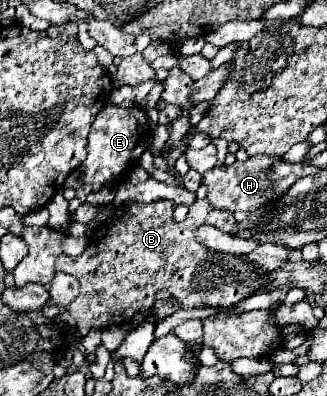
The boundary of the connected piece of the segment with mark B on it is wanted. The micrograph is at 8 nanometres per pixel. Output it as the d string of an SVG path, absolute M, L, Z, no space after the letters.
M204 198L204 200L196 200L190 206L188 218L184 222L176 222L172 218L174 208L176 208L176 202L172 202L172 200L156 200L150 204L132 202L132 204L120 206L104 222L100 222L96 226L96 230L90 236L88 248L80 256L72 258L72 256L62 254L56 260L56 270L74 276L80 282L80 296L74 300L74 304L68 306L68 312L78 322L80 336L86 336L88 330L102 330L112 324L120 324L120 320L130 320L136 312L150 308L154 304L156 292L160 292L160 290L170 292L186 310L190 310L190 308L196 308L198 304L208 304L208 306L236 304L236 302L252 296L254 290L264 284L264 278L268 272L242 262L234 254L212 252L212 250L204 248L194 236L194 230L202 224L210 224L224 232L232 232L236 228L236 220L234 220L232 212L216 210Z

